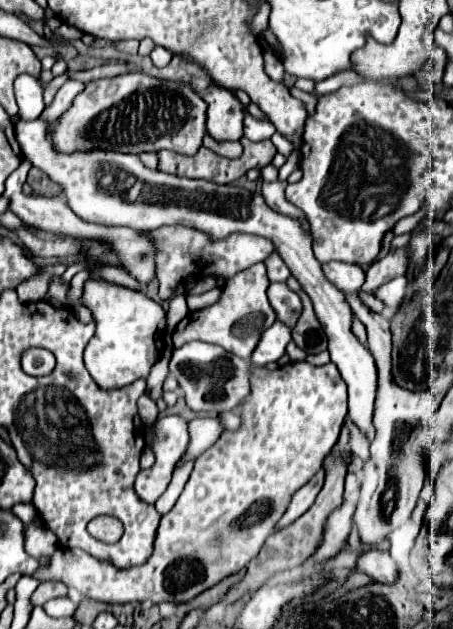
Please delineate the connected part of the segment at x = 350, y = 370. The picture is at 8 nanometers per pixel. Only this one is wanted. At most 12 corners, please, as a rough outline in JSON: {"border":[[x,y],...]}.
{"border":[[31,149],[89,223],[261,235],[311,297],[371,443],[377,365],[309,235],[261,195],[137,155]]}

